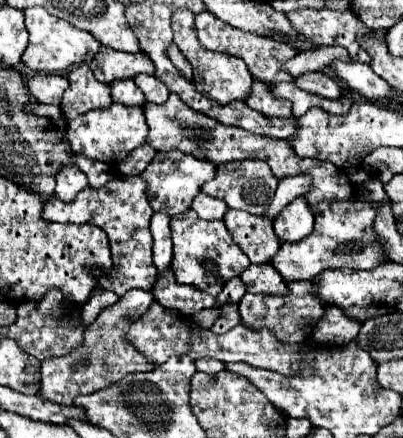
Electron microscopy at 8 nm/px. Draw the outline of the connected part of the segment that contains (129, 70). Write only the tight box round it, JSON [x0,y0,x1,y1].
[89,48,153,84]

